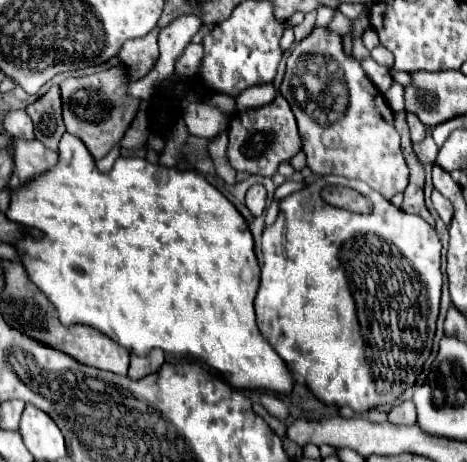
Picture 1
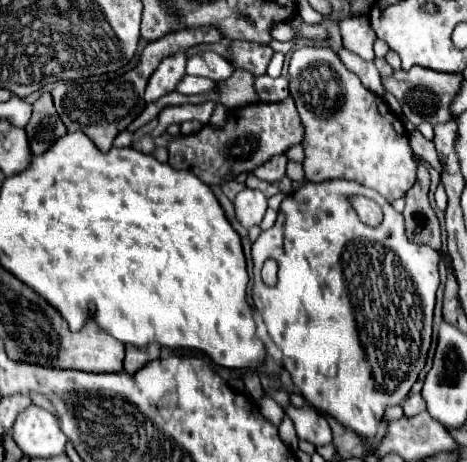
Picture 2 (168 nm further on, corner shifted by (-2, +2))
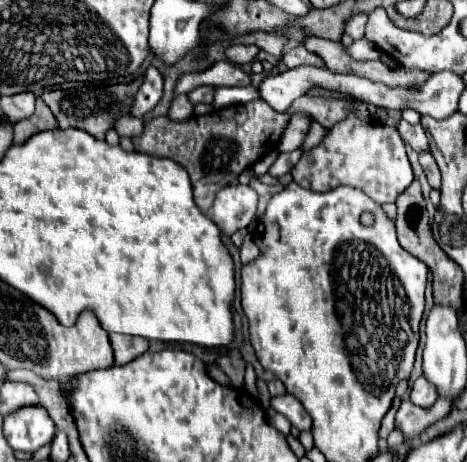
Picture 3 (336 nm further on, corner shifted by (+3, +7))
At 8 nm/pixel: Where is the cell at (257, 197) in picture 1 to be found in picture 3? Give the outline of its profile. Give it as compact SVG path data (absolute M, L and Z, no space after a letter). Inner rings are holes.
M226 185L214 197L208 217L218 225L222 235L230 237L256 219L258 195L248 185Z

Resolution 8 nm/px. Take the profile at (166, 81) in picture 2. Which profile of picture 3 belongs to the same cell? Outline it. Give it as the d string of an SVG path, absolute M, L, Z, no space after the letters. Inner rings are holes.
M148 67L144 73L144 81L134 95L134 103L130 107L130 113L134 117L144 117L148 111L156 107L156 103L162 97L162 75L156 67Z

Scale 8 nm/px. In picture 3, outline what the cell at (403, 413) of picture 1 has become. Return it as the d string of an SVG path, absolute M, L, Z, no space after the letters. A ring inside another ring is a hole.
M422 375L414 381L412 385L412 391L410 391L410 401L414 405L420 405L420 407L430 407L434 405L434 401L438 399L438 393L436 393L436 387Z

